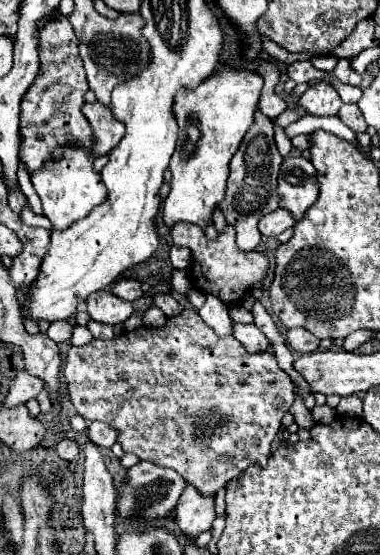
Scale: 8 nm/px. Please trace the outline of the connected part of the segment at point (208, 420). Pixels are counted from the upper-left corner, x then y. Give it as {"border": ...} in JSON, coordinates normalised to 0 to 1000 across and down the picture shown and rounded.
{"border":[[[484,557],[468,571],[442,575],[442,582],[421,593],[400,593],[400,589],[363,589],[353,596],[326,596],[311,607],[289,611],[289,614],[263,614],[263,611],[242,611],[232,622],[221,625],[184,625],[179,643],[174,643],[174,661],[168,661],[168,679],[179,686],[179,705],[184,705],[184,719],[205,741],[205,748],[216,748],[232,759],[274,759],[295,769],[305,769],[316,777],[311,784],[311,798],[321,802],[321,809],[332,816],[353,816],[363,820],[374,831],[395,831],[411,834],[421,841],[447,841],[458,849],[468,849],[495,870],[505,870],[526,888],[537,892],[568,892],[568,885],[595,874],[600,867],[632,859],[632,852],[679,834],[679,838],[700,838],[705,820],[716,813],[716,795],[726,787],[726,780],[742,769],[742,751],[758,744],[758,737],[774,726],[774,694],[768,683],[732,661],[726,643],[716,636],[674,636],[658,640],[632,614],[621,614],[616,607],[574,607],[532,575],[511,557]]]}

